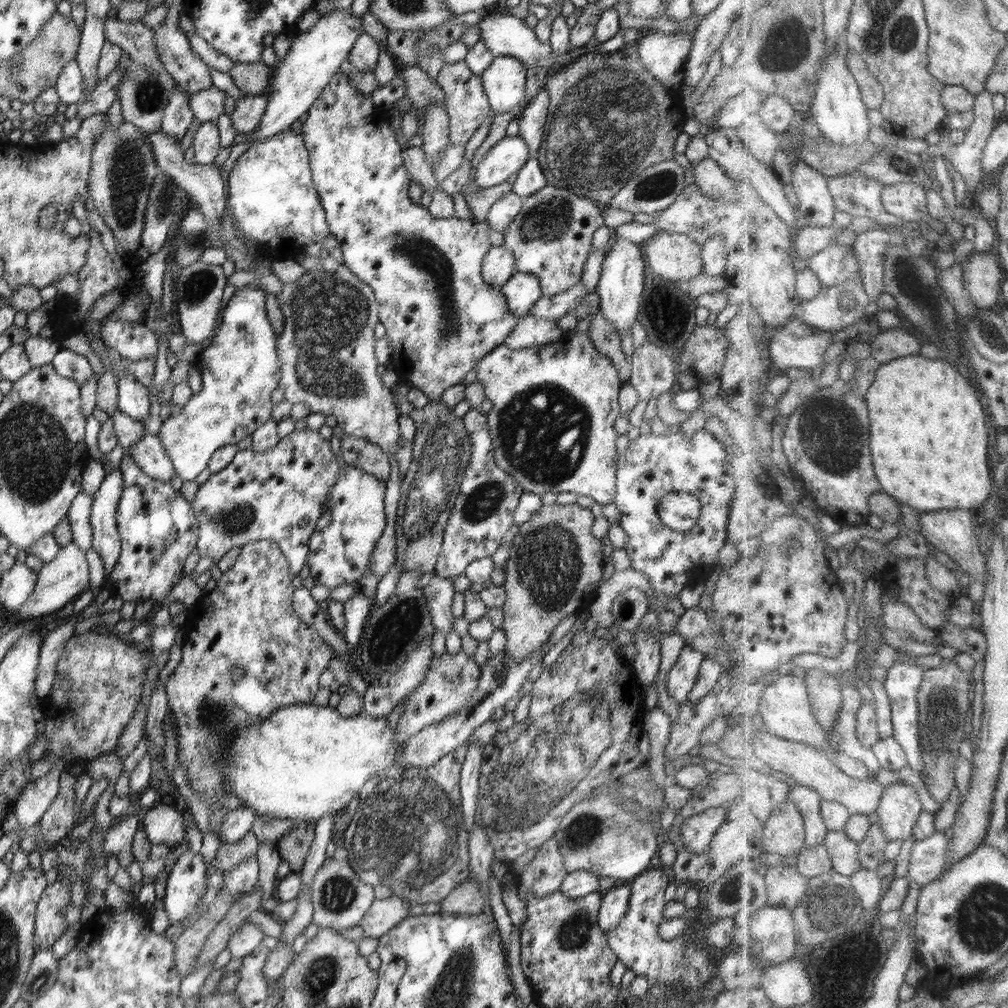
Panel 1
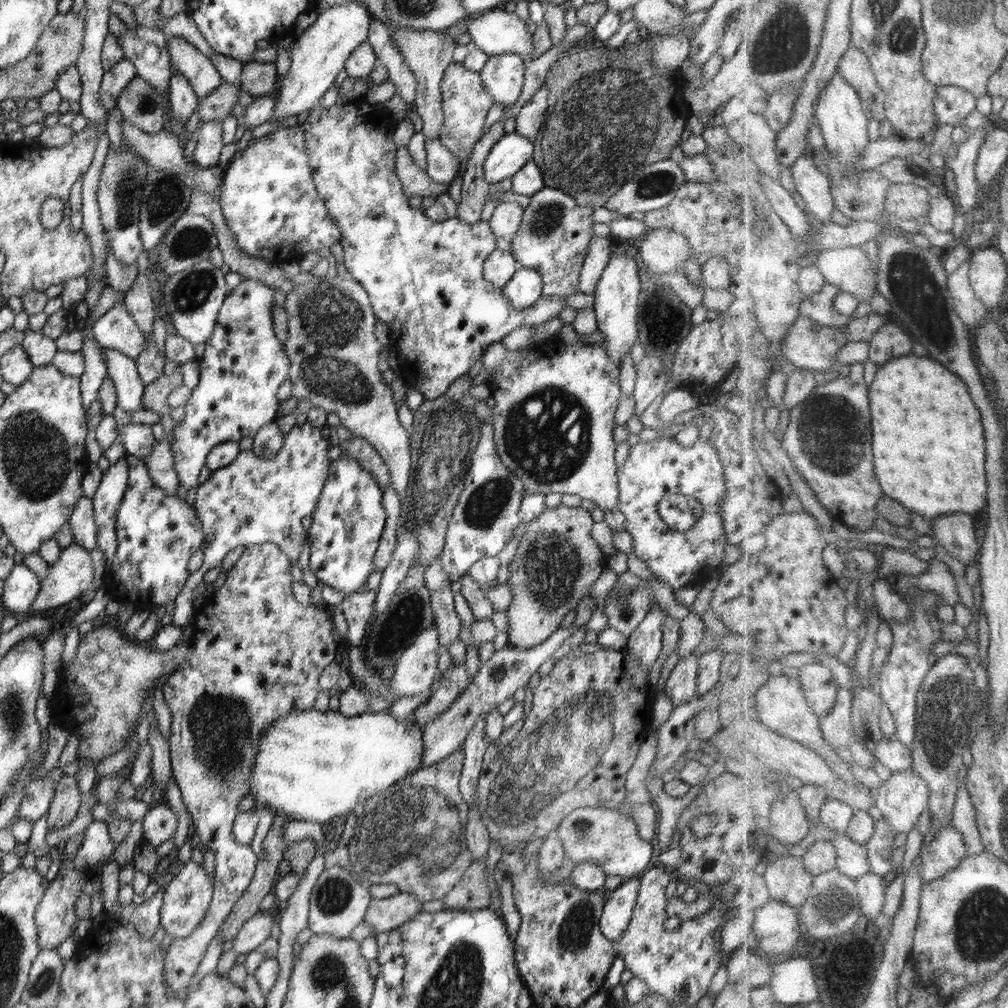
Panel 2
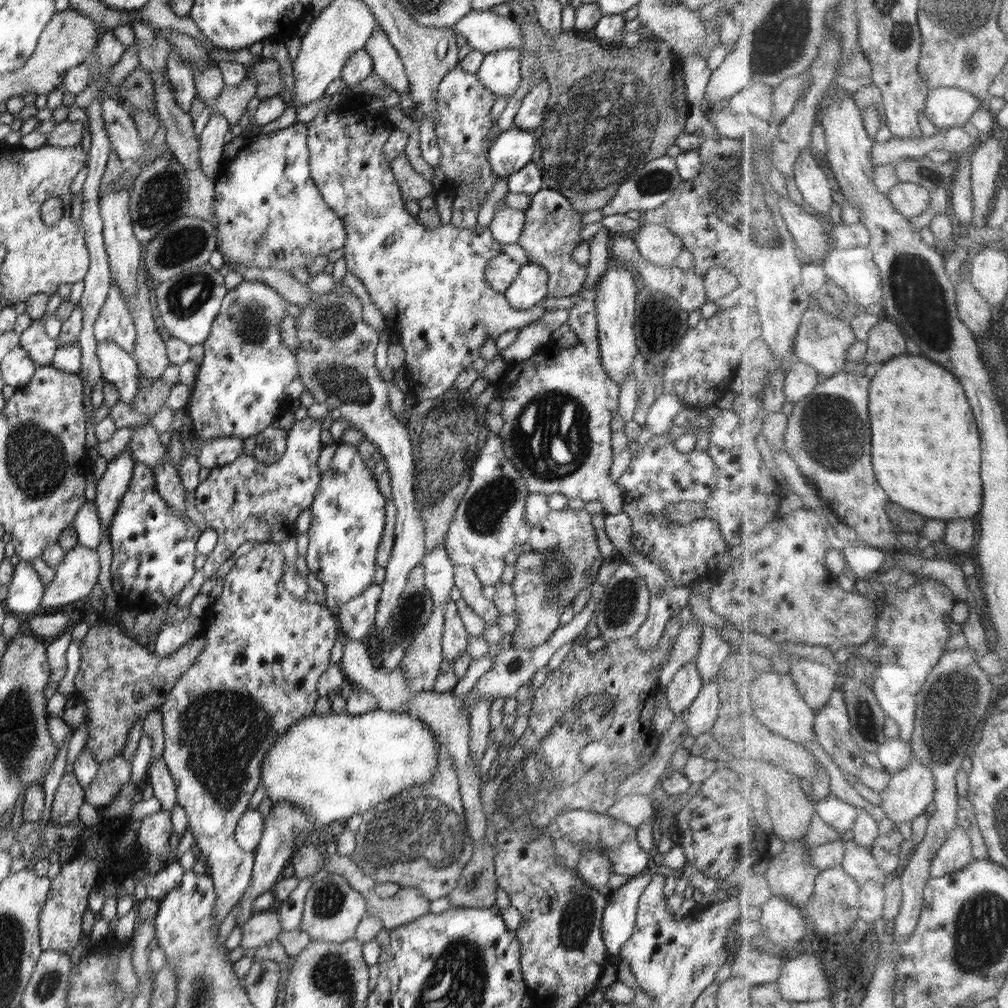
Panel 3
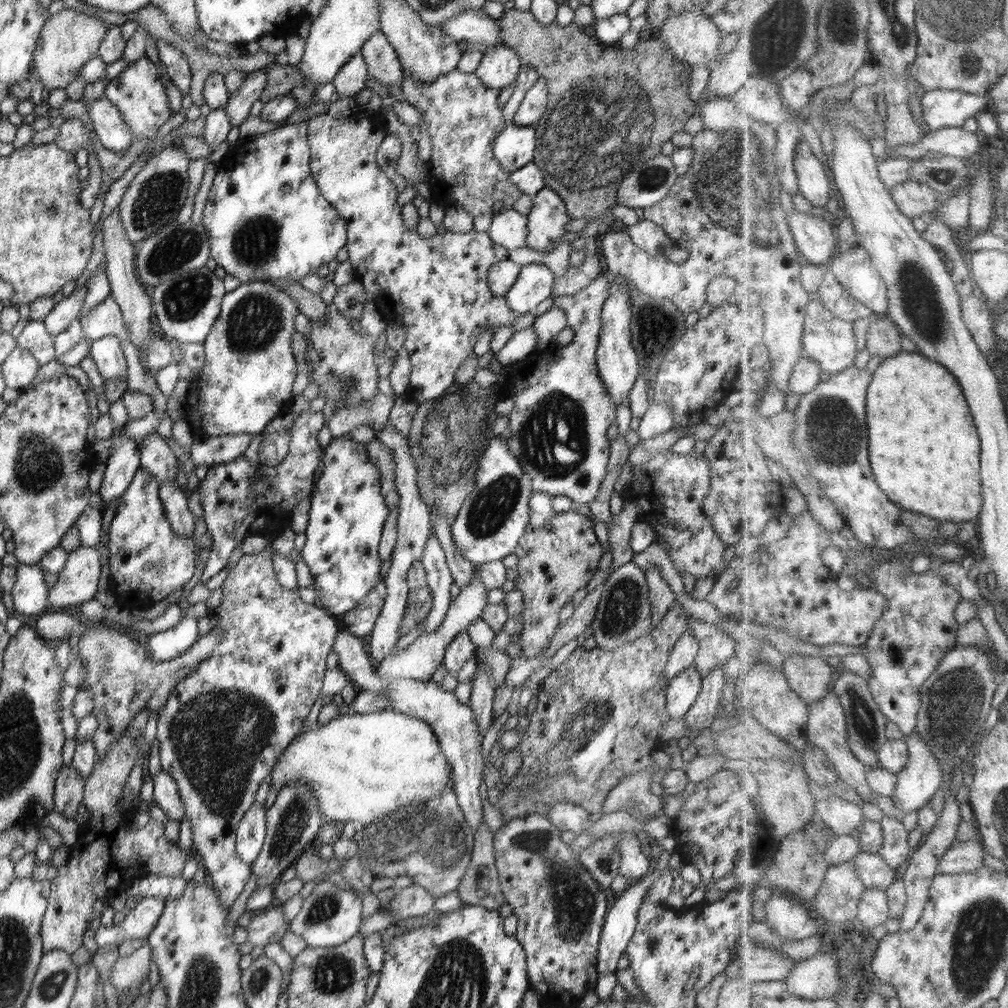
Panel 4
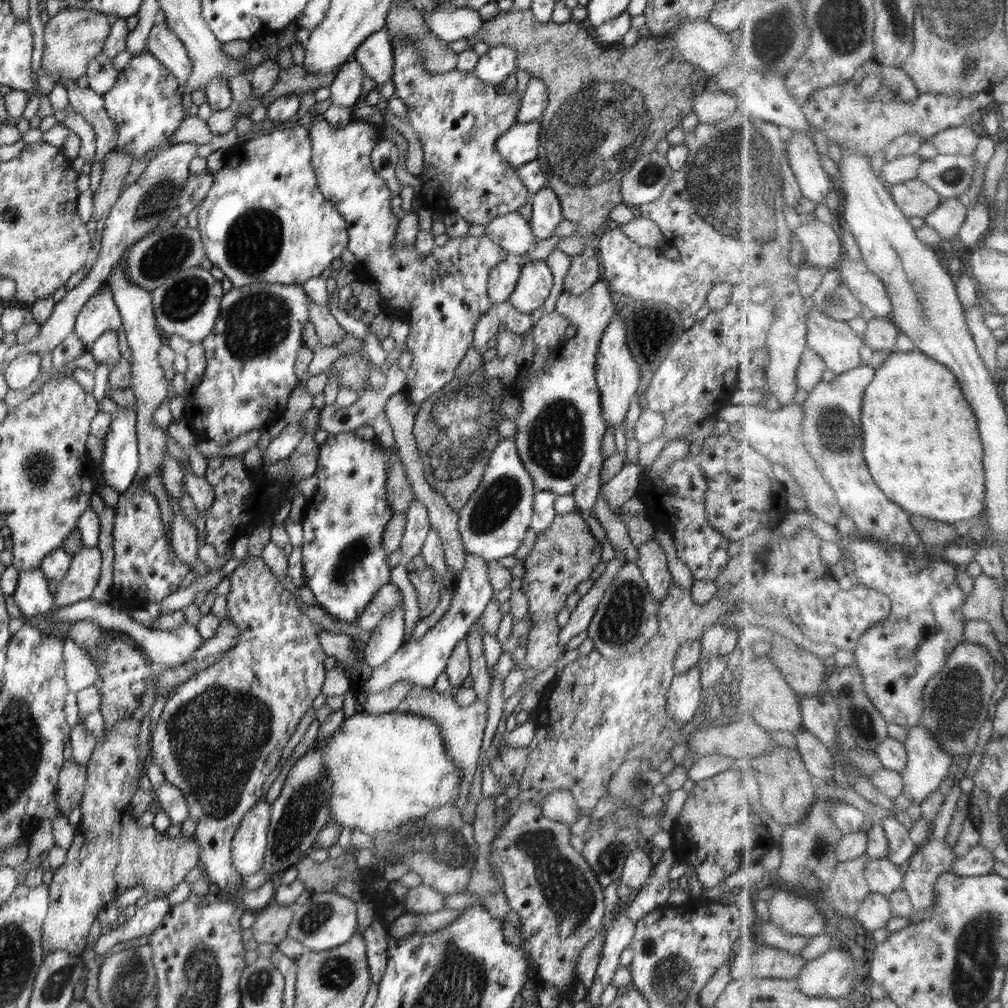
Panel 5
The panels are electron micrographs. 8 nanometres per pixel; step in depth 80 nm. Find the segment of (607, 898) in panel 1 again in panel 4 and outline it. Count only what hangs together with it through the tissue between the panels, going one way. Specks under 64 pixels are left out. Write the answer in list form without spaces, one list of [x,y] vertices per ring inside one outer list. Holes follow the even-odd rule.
[[[663,847],[662,849],[664,850],[663,853],[660,854],[660,857],[656,857],[657,866],[653,872],[650,872],[650,874],[642,880],[629,884],[627,889],[620,896],[610,898],[610,907],[604,917],[604,922],[602,923],[596,956],[596,972],[598,974],[617,972],[618,960],[624,956],[626,947],[628,946],[630,939],[634,936],[637,927],[637,912],[639,911],[639,907],[643,904],[643,899],[651,884],[659,877],[662,870],[666,869],[669,863],[671,853]]]

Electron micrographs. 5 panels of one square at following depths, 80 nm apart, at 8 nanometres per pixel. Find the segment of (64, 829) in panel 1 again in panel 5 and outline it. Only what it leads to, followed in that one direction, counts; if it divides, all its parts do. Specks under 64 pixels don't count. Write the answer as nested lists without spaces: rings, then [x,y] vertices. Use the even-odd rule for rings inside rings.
[[[71,758],[64,761],[57,780],[55,794],[61,814],[68,814],[79,805],[82,798],[87,775],[87,767],[79,765]]]

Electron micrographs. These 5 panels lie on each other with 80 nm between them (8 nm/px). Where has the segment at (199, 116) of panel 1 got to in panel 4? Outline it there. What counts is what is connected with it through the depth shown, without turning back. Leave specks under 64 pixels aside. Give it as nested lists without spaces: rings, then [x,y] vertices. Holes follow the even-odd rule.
[[[260,69],[247,73],[242,87],[236,93],[228,94],[224,112],[228,114],[233,126],[240,126],[249,117],[254,102],[260,100],[267,84],[267,70]]]

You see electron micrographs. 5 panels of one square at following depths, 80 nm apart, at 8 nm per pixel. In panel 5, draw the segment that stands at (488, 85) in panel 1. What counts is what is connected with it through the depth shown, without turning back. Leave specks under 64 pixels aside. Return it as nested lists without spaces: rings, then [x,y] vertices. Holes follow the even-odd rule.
[[[507,46],[489,47],[476,63],[476,76],[485,83],[501,87],[508,75],[517,67],[516,57],[514,50]]]

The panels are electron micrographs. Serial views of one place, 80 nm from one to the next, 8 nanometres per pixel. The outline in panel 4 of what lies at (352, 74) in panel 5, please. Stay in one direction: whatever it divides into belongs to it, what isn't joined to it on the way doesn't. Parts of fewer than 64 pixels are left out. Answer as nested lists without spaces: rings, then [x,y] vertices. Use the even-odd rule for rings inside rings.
[[[359,51],[342,66],[331,82],[341,99],[354,100],[368,78],[367,64]]]

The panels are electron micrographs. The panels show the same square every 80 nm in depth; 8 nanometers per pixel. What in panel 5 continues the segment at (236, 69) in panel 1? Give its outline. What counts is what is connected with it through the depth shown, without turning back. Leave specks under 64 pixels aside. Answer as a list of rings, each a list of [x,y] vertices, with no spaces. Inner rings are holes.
[[[295,64],[288,68],[282,68],[276,85],[260,98],[261,103],[267,108],[279,97],[284,97],[285,95],[301,95],[305,92],[314,93],[322,87],[330,87],[330,83],[338,71],[339,68],[326,74],[311,74],[303,65]]]

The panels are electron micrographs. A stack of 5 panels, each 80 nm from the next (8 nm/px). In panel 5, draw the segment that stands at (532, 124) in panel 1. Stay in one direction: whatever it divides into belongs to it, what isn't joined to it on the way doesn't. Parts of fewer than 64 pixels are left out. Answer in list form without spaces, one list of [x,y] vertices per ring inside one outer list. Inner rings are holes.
[[[532,77],[528,82],[528,88],[521,97],[518,105],[518,121],[520,124],[528,124],[540,120],[548,106],[549,93],[543,80]]]

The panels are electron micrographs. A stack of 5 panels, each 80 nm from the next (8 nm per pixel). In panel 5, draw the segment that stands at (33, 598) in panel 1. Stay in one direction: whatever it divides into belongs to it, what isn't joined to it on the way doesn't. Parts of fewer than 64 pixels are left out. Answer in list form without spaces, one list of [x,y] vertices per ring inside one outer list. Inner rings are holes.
[[[84,547],[73,554],[70,569],[58,583],[54,597],[55,608],[70,606],[92,598],[100,579],[102,555],[98,547]]]

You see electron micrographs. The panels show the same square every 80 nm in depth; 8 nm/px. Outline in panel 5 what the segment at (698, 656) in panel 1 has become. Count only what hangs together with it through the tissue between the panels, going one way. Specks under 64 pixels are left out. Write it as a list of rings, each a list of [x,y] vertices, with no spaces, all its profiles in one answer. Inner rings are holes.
[[[697,666],[677,674],[667,690],[667,708],[670,716],[679,723],[692,721],[703,700],[703,686]]]

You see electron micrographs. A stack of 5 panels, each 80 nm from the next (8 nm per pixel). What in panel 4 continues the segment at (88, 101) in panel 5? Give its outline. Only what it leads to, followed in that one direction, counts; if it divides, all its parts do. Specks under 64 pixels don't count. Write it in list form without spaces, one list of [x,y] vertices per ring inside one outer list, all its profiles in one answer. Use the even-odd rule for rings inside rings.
[[[104,96],[83,103],[90,116],[92,128],[100,140],[99,144],[108,151],[124,154],[132,144],[134,135],[126,121],[122,120],[118,107],[112,105]]]

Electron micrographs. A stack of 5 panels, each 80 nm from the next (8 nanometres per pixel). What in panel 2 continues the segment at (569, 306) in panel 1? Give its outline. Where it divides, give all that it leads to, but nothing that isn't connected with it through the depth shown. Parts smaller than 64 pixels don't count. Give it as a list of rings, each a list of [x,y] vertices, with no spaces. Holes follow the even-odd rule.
[[[333,84],[332,87],[320,98],[318,104],[310,110],[308,119],[304,122],[302,130],[304,130],[305,146],[308,152],[308,160],[310,169],[313,171],[312,181],[315,182],[317,193],[320,198],[325,202],[328,212],[335,220],[338,230],[340,230],[342,237],[340,237],[340,244],[344,251],[344,266],[347,268],[347,272],[350,276],[356,279],[362,288],[365,288],[370,297],[370,304],[373,306],[373,313],[377,317],[378,322],[386,324],[390,330],[391,348],[395,349],[398,353],[402,353],[404,361],[401,369],[398,371],[399,377],[404,381],[406,387],[412,387],[418,390],[422,394],[425,400],[434,400],[446,394],[448,387],[454,383],[458,378],[462,378],[464,374],[467,374],[470,368],[473,367],[475,362],[481,360],[486,347],[489,344],[501,342],[510,331],[516,330],[521,326],[538,326],[547,320],[553,319],[559,315],[559,312],[564,307],[568,307],[564,300],[565,297],[548,297],[542,295],[532,306],[522,310],[516,310],[507,299],[507,296],[502,292],[502,289],[492,286],[483,277],[483,266],[486,258],[494,252],[495,235],[486,221],[479,221],[475,224],[462,223],[457,218],[446,219],[441,222],[434,222],[430,220],[423,212],[423,208],[416,210],[412,207],[406,196],[405,191],[402,188],[400,179],[396,175],[396,145],[392,144],[390,140],[390,134],[382,134],[380,128],[376,126],[364,126],[366,118],[364,118],[364,110],[362,106],[356,106],[352,104],[354,100],[344,102],[343,97],[340,95],[341,86]]]

